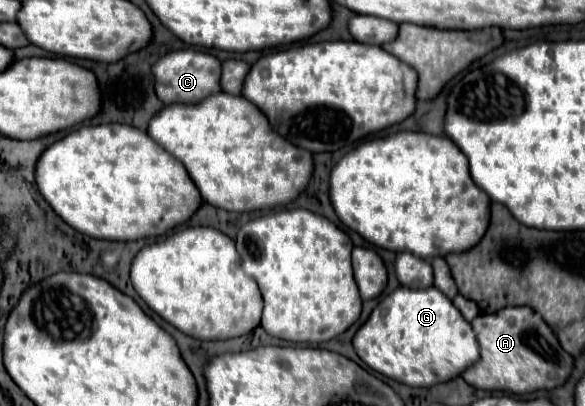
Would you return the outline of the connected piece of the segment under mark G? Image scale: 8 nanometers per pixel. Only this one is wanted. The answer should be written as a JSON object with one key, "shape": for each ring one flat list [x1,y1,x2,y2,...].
{"shape":[[407,287,395,289,357,331,353,347,371,369,411,387,431,387,451,381,479,359,471,323,435,287,421,291]]}

